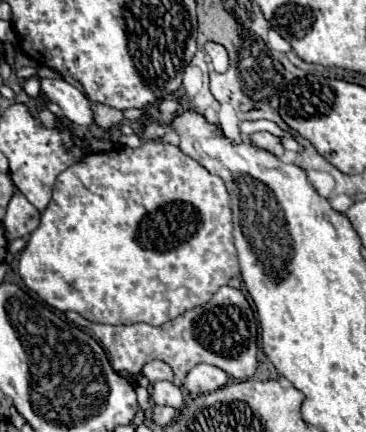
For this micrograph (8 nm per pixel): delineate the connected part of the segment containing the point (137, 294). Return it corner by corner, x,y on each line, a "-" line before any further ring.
147,141
139,149
119,147
105,153
89,153
79,163
71,165
69,169
57,175
53,193
55,197
43,211
39,227
31,233
27,247
21,251
19,275
27,285
27,289
35,291
45,303
49,303
59,311
75,311
93,323
109,323
109,325
149,323
159,327
179,317
181,313
207,303
219,291
219,287
227,285
231,277
239,275
239,261
233,245
233,227
231,227
231,199
229,199
227,187
221,177
209,173
195,159
185,155
177,145
163,143
163,141

